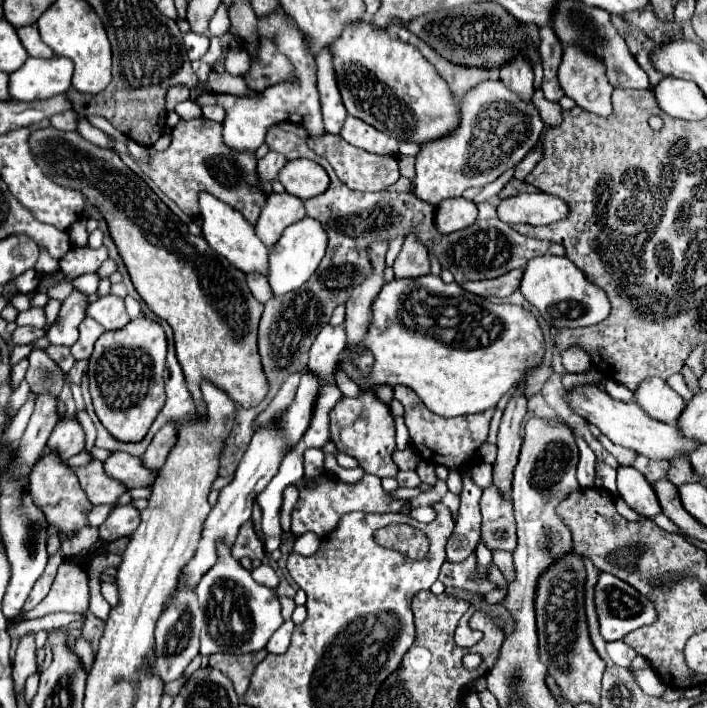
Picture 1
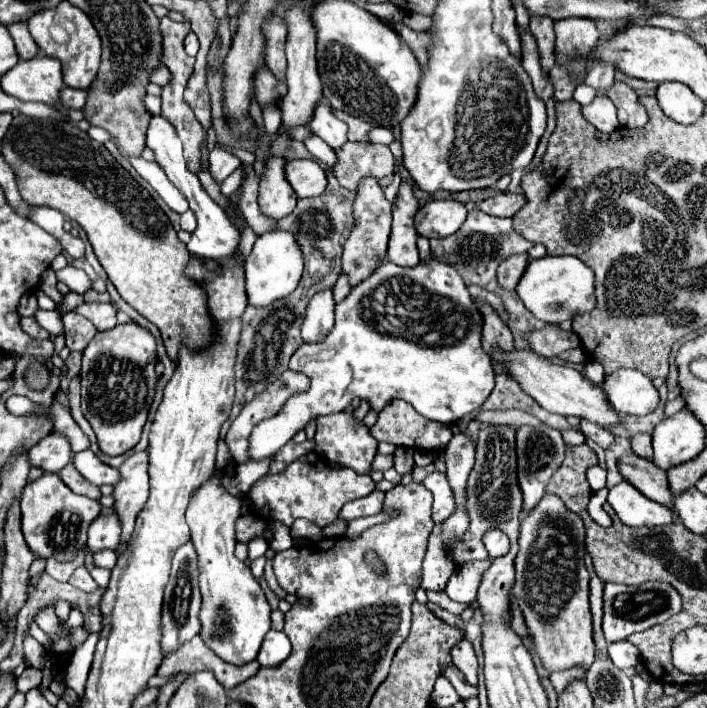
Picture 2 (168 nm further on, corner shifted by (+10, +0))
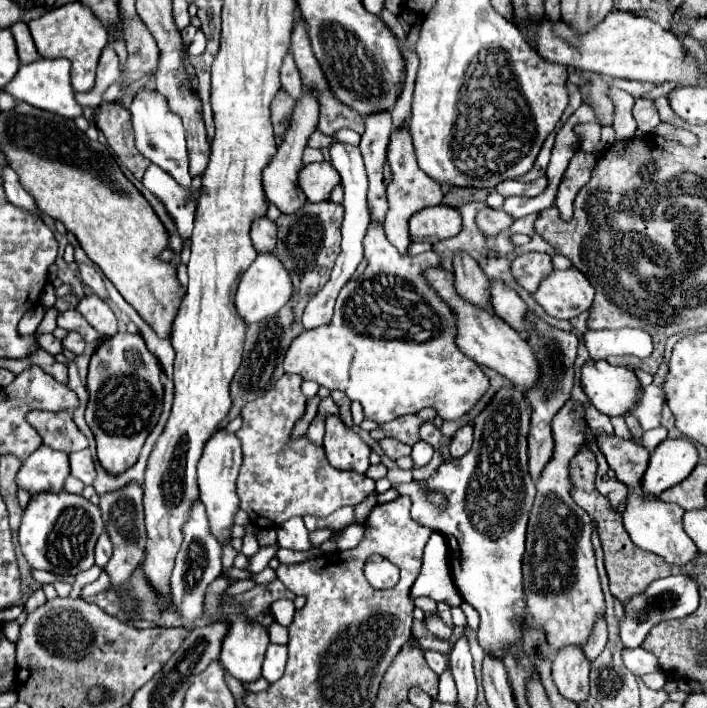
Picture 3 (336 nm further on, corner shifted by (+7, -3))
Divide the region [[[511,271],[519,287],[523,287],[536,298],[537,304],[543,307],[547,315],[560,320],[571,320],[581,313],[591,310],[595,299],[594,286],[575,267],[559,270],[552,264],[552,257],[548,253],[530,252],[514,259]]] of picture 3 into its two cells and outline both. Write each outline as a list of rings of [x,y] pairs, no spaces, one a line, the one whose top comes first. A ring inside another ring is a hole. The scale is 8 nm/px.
[[[530,252],[516,257],[511,264],[511,271],[517,285],[533,294],[540,288],[541,281],[552,274],[555,268],[548,253]]]
[[[572,267],[563,271],[555,269],[541,281],[533,297],[547,315],[560,320],[571,320],[591,310],[595,290],[585,275]]]

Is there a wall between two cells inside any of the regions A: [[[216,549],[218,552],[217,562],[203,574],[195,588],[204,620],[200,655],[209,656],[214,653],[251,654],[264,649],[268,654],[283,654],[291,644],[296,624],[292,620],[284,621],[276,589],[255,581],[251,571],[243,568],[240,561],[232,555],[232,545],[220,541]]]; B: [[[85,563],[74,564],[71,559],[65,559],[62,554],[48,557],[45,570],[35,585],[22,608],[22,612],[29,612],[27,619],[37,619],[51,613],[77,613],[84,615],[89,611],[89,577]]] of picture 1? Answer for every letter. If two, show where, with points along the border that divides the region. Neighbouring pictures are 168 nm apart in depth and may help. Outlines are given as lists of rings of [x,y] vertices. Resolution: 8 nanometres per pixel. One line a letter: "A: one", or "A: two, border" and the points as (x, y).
A: two, border (284, 621), (270, 636), (265, 645), (266, 648)
B: two, border (66, 559), (58, 566), (48, 592), (29, 612)

